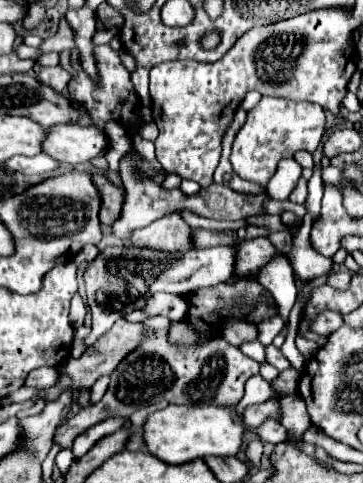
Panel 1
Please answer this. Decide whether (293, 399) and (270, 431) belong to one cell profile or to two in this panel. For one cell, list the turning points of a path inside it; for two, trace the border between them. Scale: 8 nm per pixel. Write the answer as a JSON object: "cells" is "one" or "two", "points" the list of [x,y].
{"cells":"two","points":[[279,420],[286,427],[286,430],[290,433],[290,436]]}

